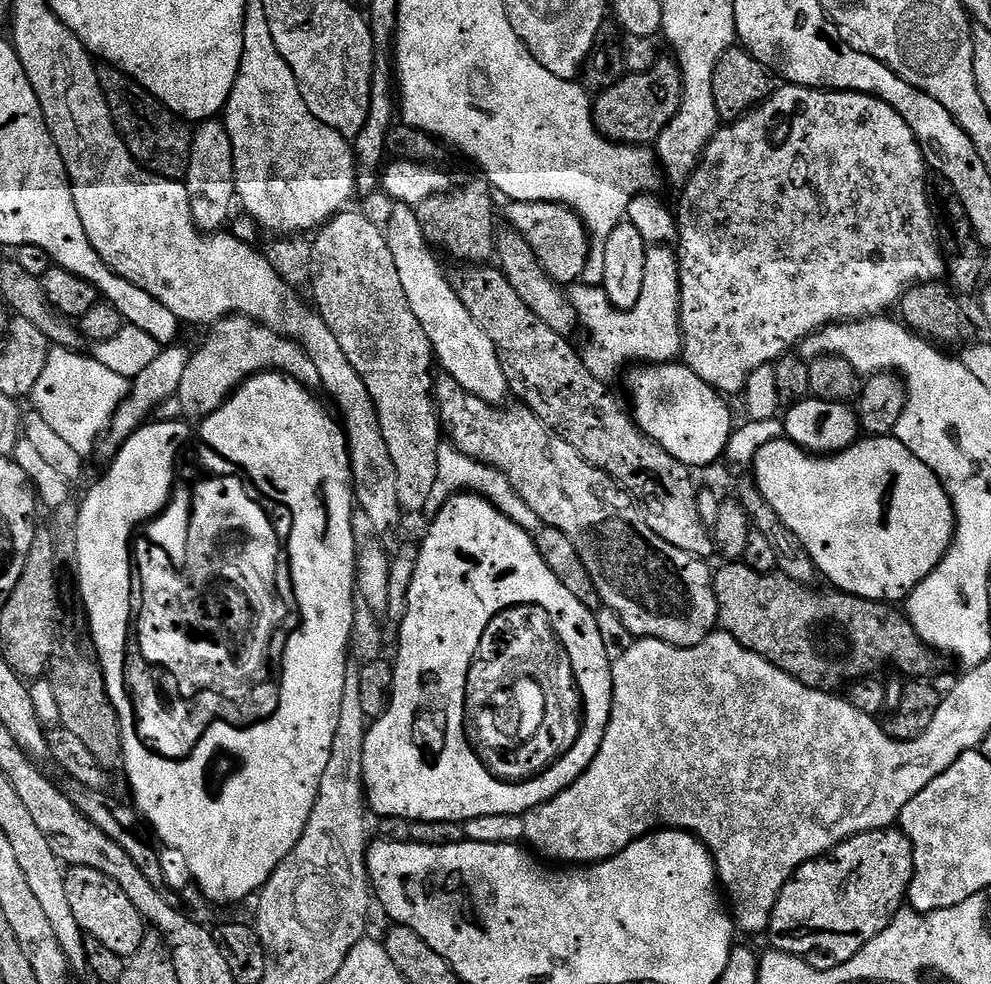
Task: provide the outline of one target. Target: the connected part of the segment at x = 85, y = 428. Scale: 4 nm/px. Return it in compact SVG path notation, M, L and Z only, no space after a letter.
M53 347L46 358L46 370L42 370L42 378L38 378L30 400L36 403L41 425L55 430L80 457L88 458L111 426L112 415L128 397L130 380L122 374L114 374L114 370L102 366L102 362L91 355L84 355L68 348Z

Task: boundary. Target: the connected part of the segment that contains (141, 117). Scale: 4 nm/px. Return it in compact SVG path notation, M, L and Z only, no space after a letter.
M101 63L96 73L114 126L140 167L167 180L183 181L188 174L192 149L189 125L159 104L153 96L141 94L140 85L125 76L122 70L113 68L111 64Z

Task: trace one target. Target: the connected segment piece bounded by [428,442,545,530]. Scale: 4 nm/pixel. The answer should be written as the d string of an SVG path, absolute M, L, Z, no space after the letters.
M450 442L441 443L438 450L438 478L434 482L434 490L430 490L428 508L439 510L451 496L461 494L483 496L499 512L506 514L506 518L510 518L510 522L523 528L539 530L545 527L542 518L538 518L538 514L534 514L534 510L530 510L530 506L526 506L526 502L522 502L522 498L516 493L514 486L510 486L506 474L502 474L494 466L470 458Z

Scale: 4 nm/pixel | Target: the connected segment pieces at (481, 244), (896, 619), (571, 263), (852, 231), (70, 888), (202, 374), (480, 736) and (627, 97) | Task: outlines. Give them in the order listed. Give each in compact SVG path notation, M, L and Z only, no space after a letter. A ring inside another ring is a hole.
M477 178L465 186L461 192L435 196L415 205L422 233L433 249L444 251L446 255L461 260L464 266L488 266L496 255L496 216L492 213L493 189L487 180Z
M724 562L724 565L719 569L715 569L712 585L716 591L716 601L718 602L718 614L720 615L718 624L723 631L731 634L742 646L746 646L746 650L750 650L754 654L758 654L762 658L766 658L774 666L781 668L786 674L790 674L798 682L802 682L811 688L818 688L821 690L840 690L845 686L851 685L854 680L862 680L871 677L879 670L883 664L893 664L897 668L897 673L903 674L908 678L928 678L928 675L936 668L937 657L934 655L933 649L920 641L920 635L914 630L914 626L908 621L907 615L903 611L900 612L899 607L893 606L888 602L881 602L879 600L863 600L861 596L850 596L847 592L839 590L827 590L828 592L815 592L816 588L799 584L790 577L781 575L780 572L755 572L750 570L750 566L743 562Z
M511 201L507 205L504 216L508 219L507 227L516 232L530 244L530 250L538 258L538 262L546 270L551 280L561 286L569 286L579 281L586 270L590 237L580 216L573 208L565 204L550 202L518 202Z
M785 83L783 86L777 87L776 91L764 101L758 108L753 108L747 116L741 116L735 123L725 123L714 134L714 138L704 151L704 159L700 161L700 165L696 167L696 172L684 185L680 196L680 212L675 213L678 225L678 259L680 261L680 333L684 339L684 347L682 349L683 363L688 365L690 370L694 370L694 374L698 374L698 378L702 378L702 382L706 382L711 388L716 389L721 394L729 394L728 392L743 393L746 382L750 378L750 374L754 374L754 370L758 370L762 366L772 364L789 355L807 336L815 334L819 328L824 328L827 324L840 324L843 320L864 320L867 316L873 318L883 317L885 314L897 307L900 299L907 296L909 291L917 286L923 286L939 281L945 275L946 265L944 263L944 254L942 245L938 239L938 229L936 221L932 218L932 211L928 205L928 177L930 169L924 162L924 155L920 149L920 143L916 141L916 135L910 130L910 126L902 118L902 114L898 114L898 110L894 110L886 102L882 102L877 96L868 96L865 92L838 92L835 90L825 90L823 88L803 88L800 84ZM780 132L788 133L779 138Z
M89 868L67 869L66 899L70 901L70 910L74 918L78 918L78 926L85 937L102 942L114 954L130 958L140 949L146 935L146 921L140 911L130 902L130 898L106 874L98 874L98 870Z
M226 316L217 324L211 325L209 332L212 333L205 338L204 345L189 355L182 383L178 385L174 397L182 402L185 421L205 420L210 414L214 414L214 410L223 406L245 380L257 376L259 372L280 372L294 378L306 388L323 389L324 383L318 366L314 366L314 358L306 354L302 344L281 336L273 328L267 328L265 324L245 316Z
M560 628L552 630L548 634L544 634L540 638L538 644L534 646L526 646L526 650L520 650L520 654L494 654L494 658L488 660L498 660L494 664L482 664L477 656L472 664L480 664L480 666L502 666L498 670L500 680L484 680L480 682L480 690L474 692L470 689L466 690L466 698L464 699L464 722L470 742L470 750L476 764L480 764L484 769L485 775L494 783L503 787L520 787L524 788L524 784L536 784L536 780L548 776L548 772L552 772L552 768L556 768L556 764L560 764L560 760L564 760L564 756L568 756L568 752L572 752L572 748L576 748L576 744L580 744L580 736L584 736L584 728L588 728L588 699L584 696L584 688L580 688L580 676L576 676L576 664L572 664L572 652L568 652L568 644L564 644L564 636L560 636Z
M660 58L650 70L625 75L617 84L599 93L592 106L592 118L597 130L615 144L652 146L674 114L678 114L683 89L679 64L672 58Z

